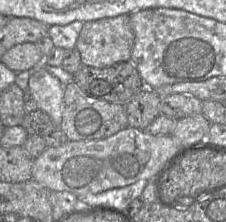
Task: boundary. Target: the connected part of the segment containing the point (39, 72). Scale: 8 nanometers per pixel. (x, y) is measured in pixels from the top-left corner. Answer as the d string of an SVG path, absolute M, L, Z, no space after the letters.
M44 57L33 67L28 89L38 109L48 114L59 128L62 121L62 103L65 86L60 80L44 69Z

